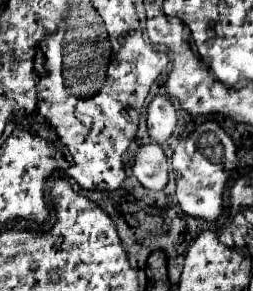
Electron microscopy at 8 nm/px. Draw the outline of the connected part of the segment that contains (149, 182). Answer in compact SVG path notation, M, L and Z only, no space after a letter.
M142 144L136 152L132 174L148 190L162 190L168 182L168 164L166 154L160 144Z

